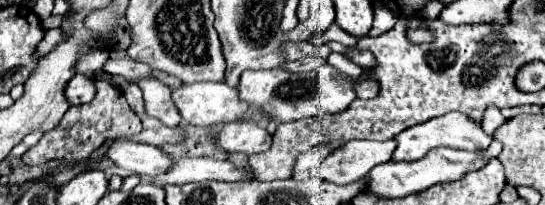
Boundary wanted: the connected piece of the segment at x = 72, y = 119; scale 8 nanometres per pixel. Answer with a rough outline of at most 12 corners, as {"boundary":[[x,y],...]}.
{"boundary":[[96,80],[94,100],[70,106],[22,156],[24,164],[88,158],[142,122],[122,90]]}

